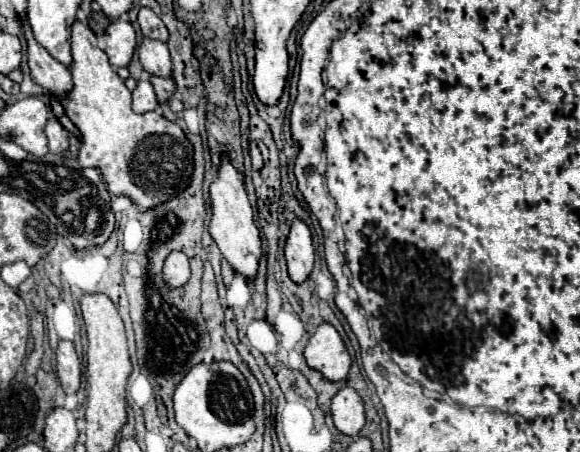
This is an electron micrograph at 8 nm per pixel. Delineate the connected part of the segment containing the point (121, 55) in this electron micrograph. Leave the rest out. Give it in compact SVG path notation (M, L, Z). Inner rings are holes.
M115 20L109 24L107 32L103 34L105 40L105 54L113 68L129 66L133 52L137 48L137 32L127 20Z

